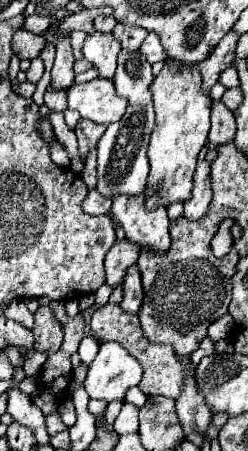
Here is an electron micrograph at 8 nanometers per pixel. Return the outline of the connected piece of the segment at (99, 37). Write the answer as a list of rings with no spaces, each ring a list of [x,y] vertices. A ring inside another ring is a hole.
[[[94,31],[86,35],[82,53],[84,53],[84,59],[92,61],[94,67],[100,71],[100,77],[106,77],[106,79],[114,77],[120,45],[118,45],[118,39],[112,37],[112,33]]]

